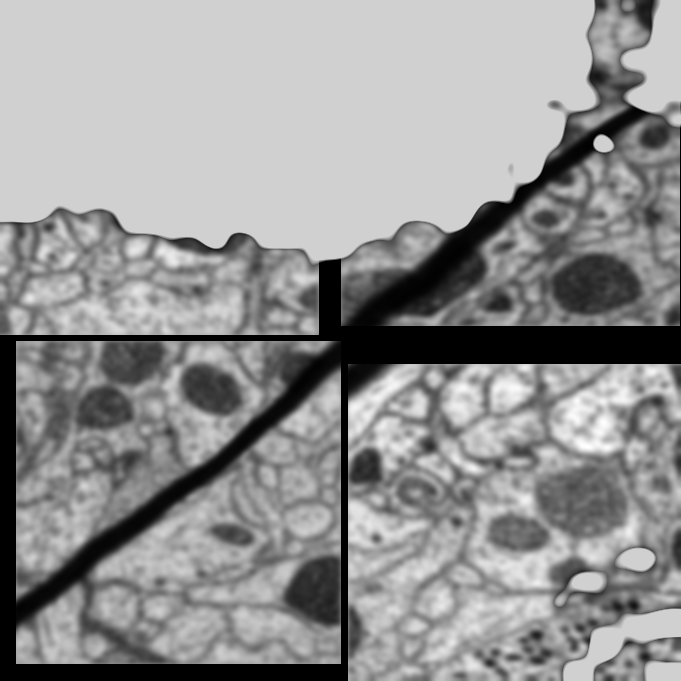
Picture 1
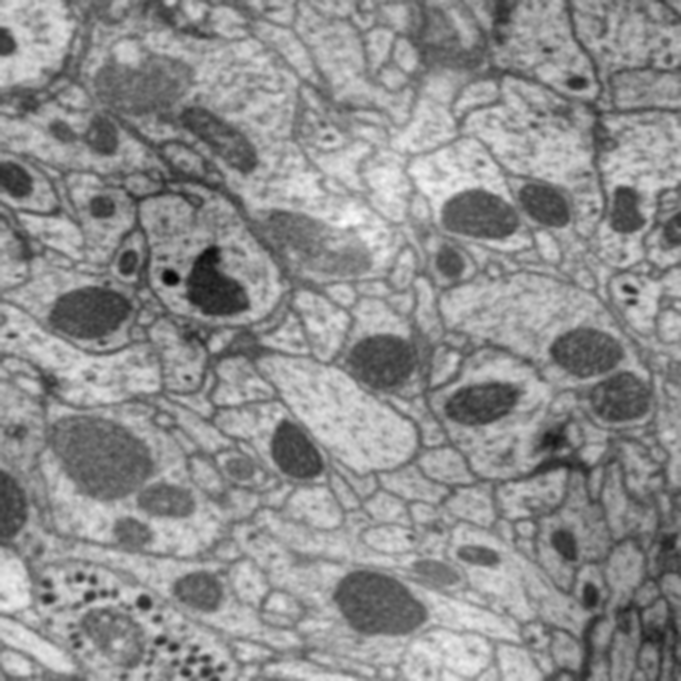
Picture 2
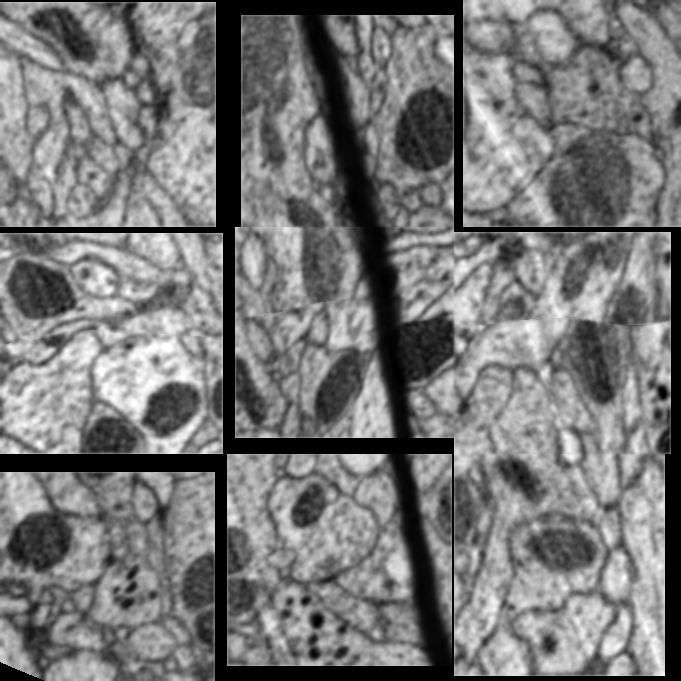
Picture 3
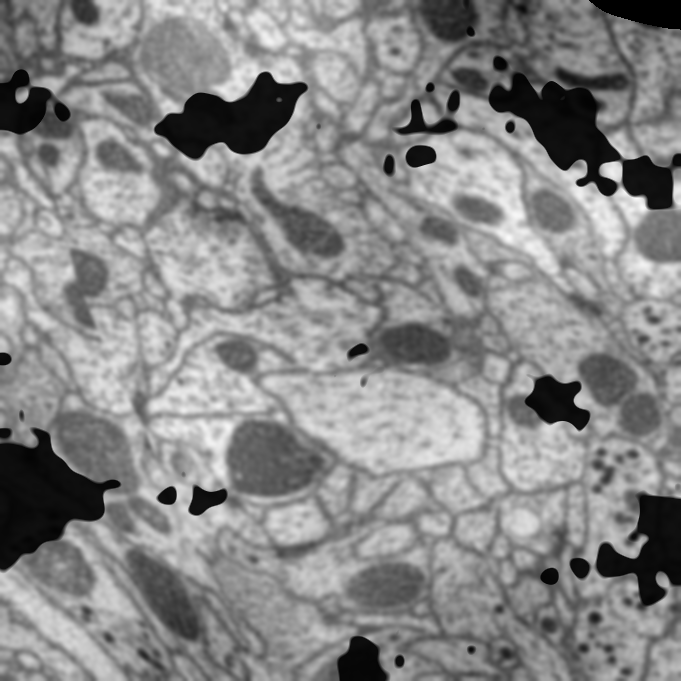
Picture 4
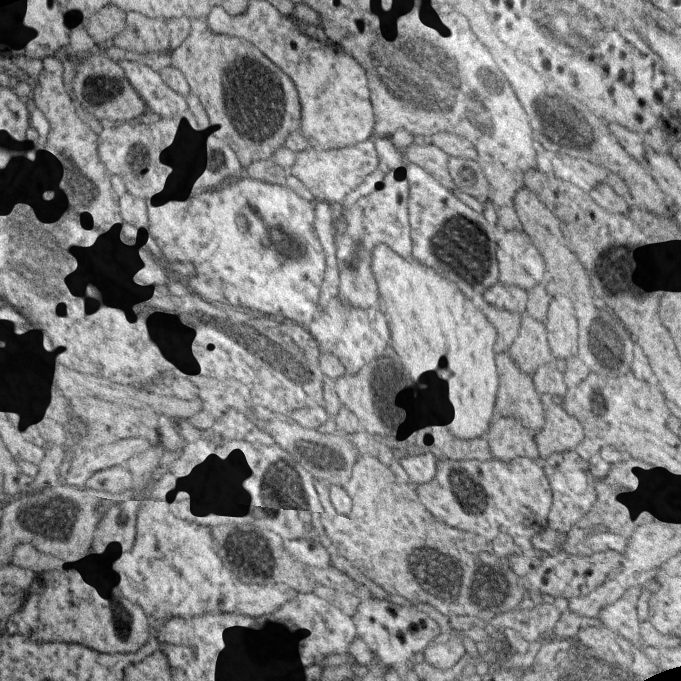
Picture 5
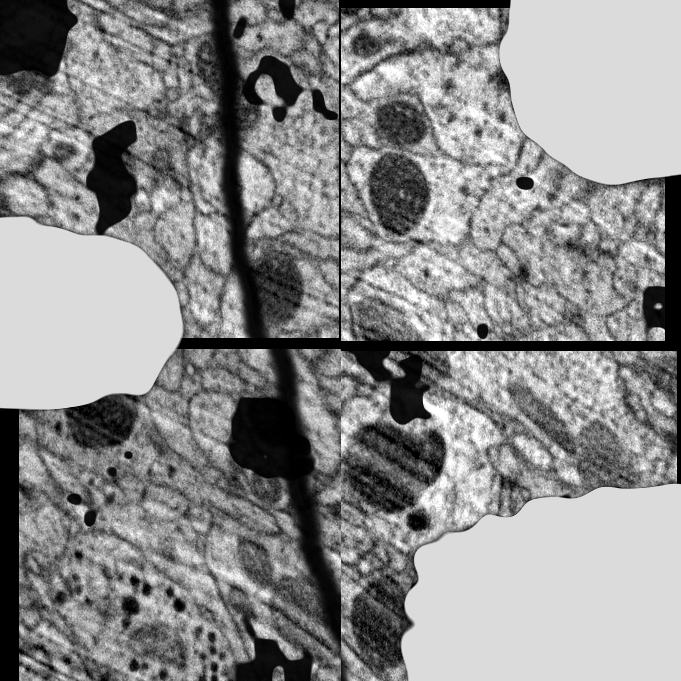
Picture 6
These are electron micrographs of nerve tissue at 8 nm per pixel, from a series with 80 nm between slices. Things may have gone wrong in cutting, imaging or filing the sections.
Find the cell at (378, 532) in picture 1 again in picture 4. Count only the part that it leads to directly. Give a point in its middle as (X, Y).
(297, 523)

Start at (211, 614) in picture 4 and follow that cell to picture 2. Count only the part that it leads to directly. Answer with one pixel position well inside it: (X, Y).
(249, 582)

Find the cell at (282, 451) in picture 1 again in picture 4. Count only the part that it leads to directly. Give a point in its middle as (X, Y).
(449, 485)

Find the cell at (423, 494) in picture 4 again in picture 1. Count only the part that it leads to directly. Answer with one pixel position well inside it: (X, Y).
(296, 482)

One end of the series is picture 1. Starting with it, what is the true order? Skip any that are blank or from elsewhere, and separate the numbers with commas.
1, 6, 2, 5, 3, 4

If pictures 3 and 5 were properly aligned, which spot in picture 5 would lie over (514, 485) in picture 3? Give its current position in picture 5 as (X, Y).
(624, 278)

